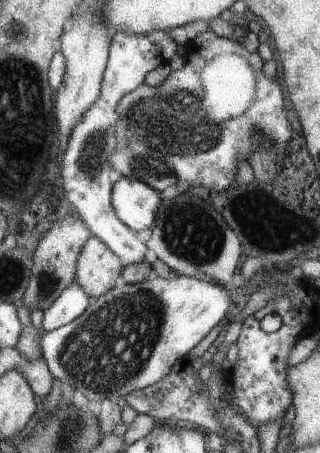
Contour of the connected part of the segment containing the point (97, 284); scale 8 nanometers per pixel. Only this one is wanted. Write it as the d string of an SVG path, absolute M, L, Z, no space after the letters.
M94 235L88 236L82 245L75 264L75 281L82 292L91 300L98 298L101 294L108 292L114 287L116 276L121 273L121 264L118 257Z

